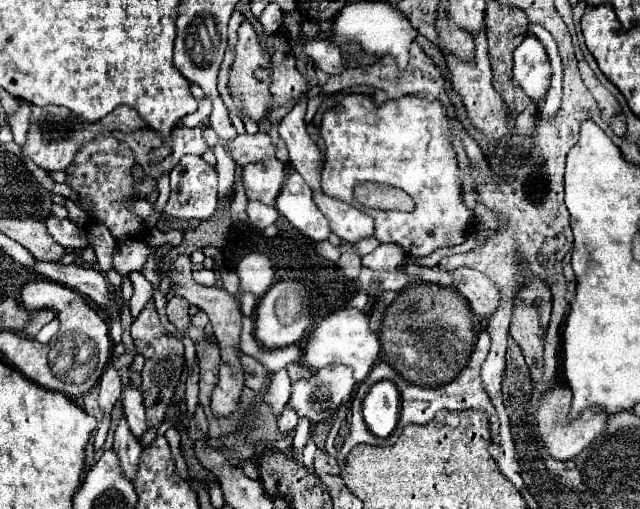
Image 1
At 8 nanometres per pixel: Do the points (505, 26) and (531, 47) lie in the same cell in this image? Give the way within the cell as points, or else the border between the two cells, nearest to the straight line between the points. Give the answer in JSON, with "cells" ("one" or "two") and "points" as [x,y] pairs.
{"cells":"two","points":[[530,34],[527,35],[526,39],[523,39],[523,42],[513,53],[513,79],[520,85]]}

